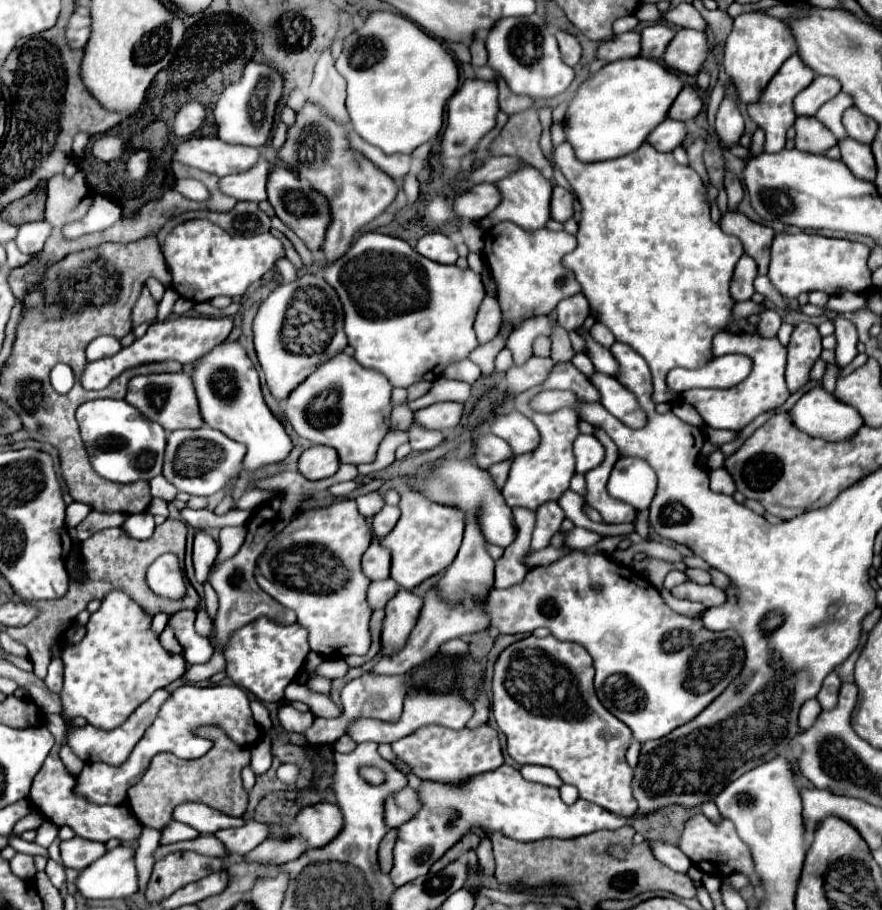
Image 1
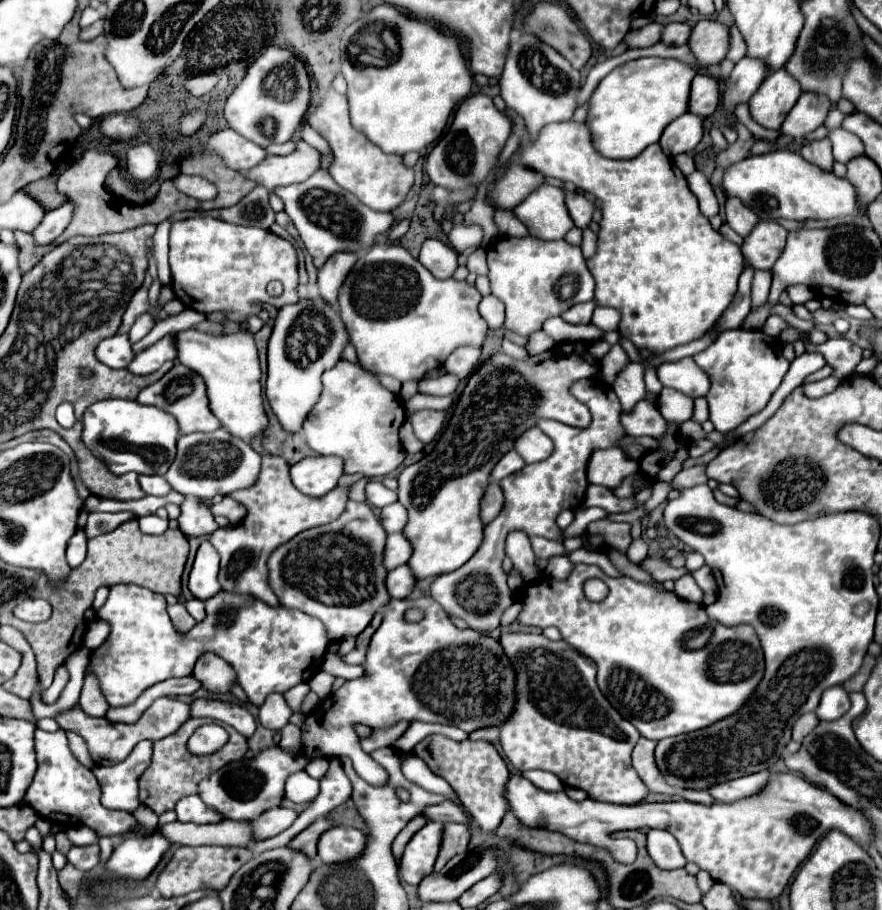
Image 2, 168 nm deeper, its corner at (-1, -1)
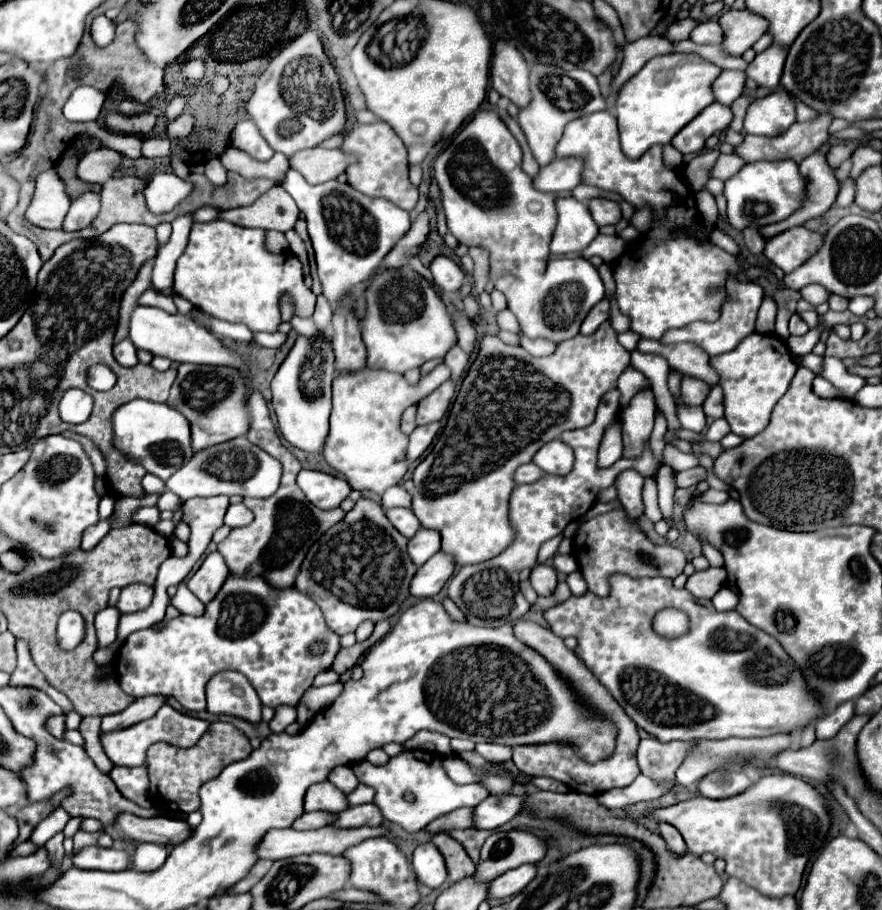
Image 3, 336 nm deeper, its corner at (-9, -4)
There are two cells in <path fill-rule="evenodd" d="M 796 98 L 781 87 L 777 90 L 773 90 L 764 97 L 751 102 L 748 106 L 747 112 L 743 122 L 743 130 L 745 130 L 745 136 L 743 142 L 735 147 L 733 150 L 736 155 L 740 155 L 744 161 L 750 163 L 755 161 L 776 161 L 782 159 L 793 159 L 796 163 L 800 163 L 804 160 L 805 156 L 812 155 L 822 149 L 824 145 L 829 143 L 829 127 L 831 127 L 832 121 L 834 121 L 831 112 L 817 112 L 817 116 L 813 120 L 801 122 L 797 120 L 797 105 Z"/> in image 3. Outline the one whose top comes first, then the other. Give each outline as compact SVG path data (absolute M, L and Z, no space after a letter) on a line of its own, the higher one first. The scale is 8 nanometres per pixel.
M781 87L751 102L743 122L745 134L776 137L797 121L796 98Z
M817 112L813 120L801 122L797 120L790 128L776 137L765 137L744 134L743 142L733 150L736 155L740 155L744 161L750 163L755 161L776 161L782 159L793 159L796 163L804 160L805 156L812 155L829 143L829 127L834 121L831 112Z

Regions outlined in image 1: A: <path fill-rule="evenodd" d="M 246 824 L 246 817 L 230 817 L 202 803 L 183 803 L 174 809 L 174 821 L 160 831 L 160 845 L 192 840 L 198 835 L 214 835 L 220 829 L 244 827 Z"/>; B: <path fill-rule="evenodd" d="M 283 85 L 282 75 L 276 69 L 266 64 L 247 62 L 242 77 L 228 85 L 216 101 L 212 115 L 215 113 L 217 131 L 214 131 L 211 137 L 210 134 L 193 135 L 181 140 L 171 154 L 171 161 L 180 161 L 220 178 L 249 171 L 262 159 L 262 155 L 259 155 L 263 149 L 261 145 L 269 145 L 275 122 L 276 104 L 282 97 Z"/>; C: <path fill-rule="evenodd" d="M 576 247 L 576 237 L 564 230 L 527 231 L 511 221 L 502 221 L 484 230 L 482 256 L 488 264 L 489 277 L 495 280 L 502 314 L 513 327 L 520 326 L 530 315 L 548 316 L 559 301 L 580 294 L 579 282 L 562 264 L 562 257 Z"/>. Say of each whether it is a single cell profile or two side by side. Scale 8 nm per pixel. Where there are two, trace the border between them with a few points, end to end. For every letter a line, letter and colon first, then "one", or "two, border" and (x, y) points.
A: two, border (174, 820), (185, 822), (200, 834)
B: two, border (213, 134), (225, 142), (244, 144), (260, 149)
C: one

